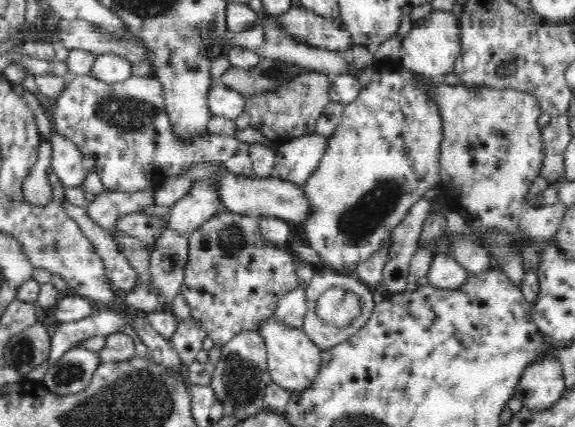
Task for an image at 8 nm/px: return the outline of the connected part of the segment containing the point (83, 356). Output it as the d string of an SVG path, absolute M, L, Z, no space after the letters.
M73 346L47 370L42 383L51 393L80 393L90 385L100 364L100 355L96 351Z

